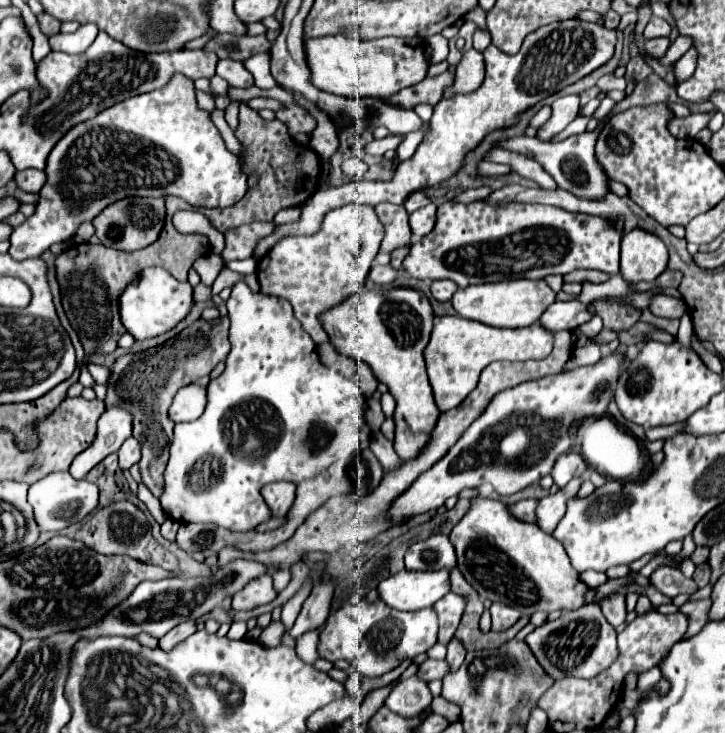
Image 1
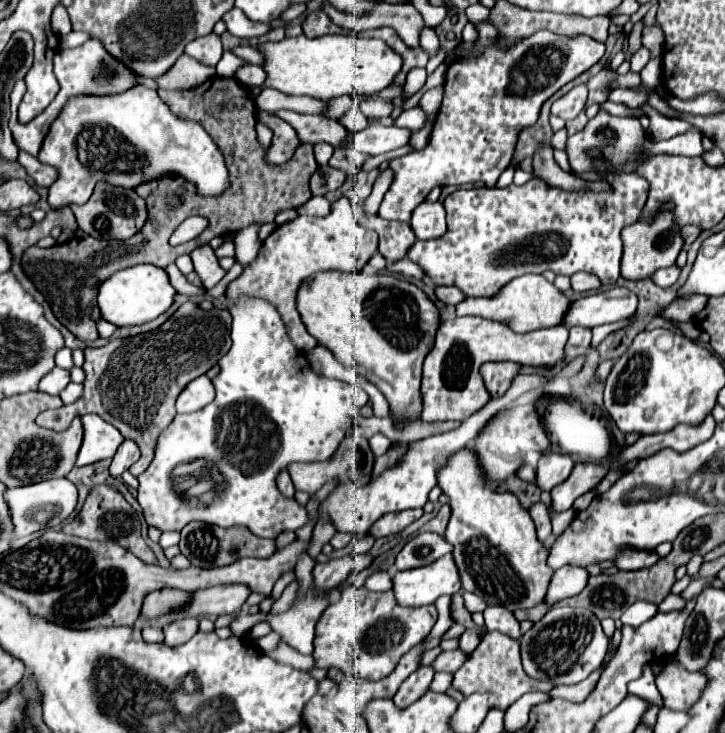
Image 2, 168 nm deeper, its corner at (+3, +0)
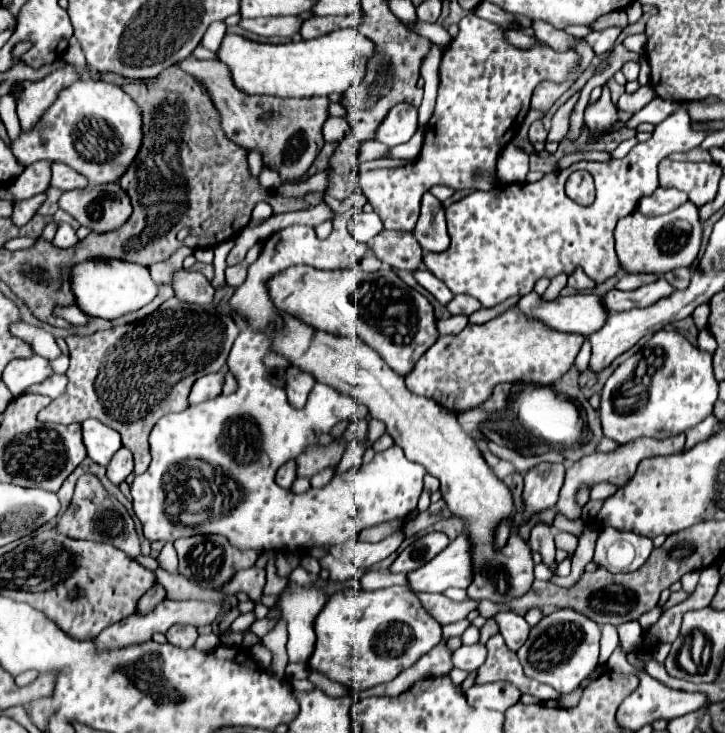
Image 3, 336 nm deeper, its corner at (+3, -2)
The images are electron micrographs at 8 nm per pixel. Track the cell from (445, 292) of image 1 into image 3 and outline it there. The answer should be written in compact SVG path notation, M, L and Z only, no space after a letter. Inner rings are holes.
M457 294L457 296L447 304L447 310L449 310L451 314L465 314L465 316L469 316L471 312L475 312L475 310L479 310L479 308L481 308L481 304L477 302L477 298L467 296L467 294Z

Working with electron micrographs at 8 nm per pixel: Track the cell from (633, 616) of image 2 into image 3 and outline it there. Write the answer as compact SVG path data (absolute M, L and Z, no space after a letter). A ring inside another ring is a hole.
M637 620L621 624L621 626L617 626L617 630L619 630L619 644L623 646L623 650L627 654L641 648L641 634L643 634L643 630L641 630Z

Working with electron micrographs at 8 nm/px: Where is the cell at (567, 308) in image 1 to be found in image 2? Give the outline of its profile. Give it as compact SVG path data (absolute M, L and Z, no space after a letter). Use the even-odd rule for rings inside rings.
M611 288L605 292L575 300L573 308L569 308L569 316L565 318L565 324L593 328L599 324L625 320L635 310L637 310L637 296L631 290Z

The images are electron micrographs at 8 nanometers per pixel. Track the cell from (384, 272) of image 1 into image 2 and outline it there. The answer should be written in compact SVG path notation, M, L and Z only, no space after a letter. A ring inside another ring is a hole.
M409 258L395 262L395 266L391 266L391 270L397 272L397 274L403 274L405 278L423 278L423 276L425 276L423 268L417 266L415 262L411 262Z

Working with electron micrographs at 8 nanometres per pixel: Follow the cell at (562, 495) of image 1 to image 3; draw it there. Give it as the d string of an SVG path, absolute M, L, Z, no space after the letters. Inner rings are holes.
M679 434L679 436L673 436L673 438L637 438L637 440L629 442L629 446L619 446L617 450L613 450L609 454L595 452L595 454L583 456L581 460L573 462L571 466L567 466L567 476L565 476L565 484L563 484L559 500L557 500L557 510L561 514L565 514L569 520L581 518L581 506L577 504L577 492L579 492L579 488L583 488L583 486L593 488L599 482L611 482L615 486L623 486L627 480L631 480L637 464L643 458L679 454L683 448L685 448L685 434Z

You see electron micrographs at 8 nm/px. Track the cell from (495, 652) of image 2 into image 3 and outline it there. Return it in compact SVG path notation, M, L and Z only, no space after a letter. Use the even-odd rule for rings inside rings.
M501 634L491 636L485 646L489 650L489 654L487 654L485 664L477 670L475 684L505 680L505 682L511 682L513 686L517 686L523 694L531 694L531 696L535 696L543 702L549 702L549 700L557 698L557 692L551 686L541 684L537 680L531 680L523 674L523 668L517 660L517 652L513 652L505 646Z

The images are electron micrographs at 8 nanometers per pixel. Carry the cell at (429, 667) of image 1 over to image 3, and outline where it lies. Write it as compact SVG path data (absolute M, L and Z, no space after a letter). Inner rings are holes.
M483 644L461 646L453 652L453 666L465 672L475 672L485 662L485 656L487 656L487 650Z

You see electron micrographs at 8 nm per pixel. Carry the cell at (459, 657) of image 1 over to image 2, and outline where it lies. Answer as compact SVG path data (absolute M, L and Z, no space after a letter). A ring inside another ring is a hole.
M479 628L465 630L465 632L461 634L461 638L459 638L459 648L465 650L465 652L473 652L473 650L479 646L481 638L483 638L483 632L481 632Z

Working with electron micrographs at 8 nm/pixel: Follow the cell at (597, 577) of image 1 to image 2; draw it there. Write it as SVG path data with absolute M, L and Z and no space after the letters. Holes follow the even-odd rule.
M565 566L555 570L553 580L549 582L549 590L547 590L547 604L555 604L563 598L575 596L579 594L585 586L587 586L589 574L585 568L575 568L575 566Z

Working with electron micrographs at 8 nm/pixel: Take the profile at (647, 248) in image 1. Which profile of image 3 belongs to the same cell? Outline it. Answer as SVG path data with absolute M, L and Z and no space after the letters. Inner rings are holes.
M685 202L677 210L663 214L663 216L643 216L641 212L633 212L625 216L621 222L617 222L615 228L615 250L617 258L621 262L623 272L639 274L639 272L651 272L651 274L665 274L679 266L689 266L701 246L701 224L697 216L697 206L691 202Z

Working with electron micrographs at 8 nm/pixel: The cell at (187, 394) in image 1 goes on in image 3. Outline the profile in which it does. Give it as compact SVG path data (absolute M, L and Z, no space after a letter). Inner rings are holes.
M217 372L217 374L207 374L207 376L201 376L193 388L191 388L191 394L189 394L189 404L201 404L205 400L211 400L215 396L221 394L221 386L223 386L223 374Z

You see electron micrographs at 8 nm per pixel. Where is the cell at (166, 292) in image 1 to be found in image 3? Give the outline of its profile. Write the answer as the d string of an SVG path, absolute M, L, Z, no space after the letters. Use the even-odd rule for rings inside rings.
M121 260L83 262L73 268L71 280L73 280L71 284L73 284L73 294L77 298L77 306L85 310L85 314L105 320L115 320L119 316L131 314L147 306L159 292L159 284L151 278L149 268Z

